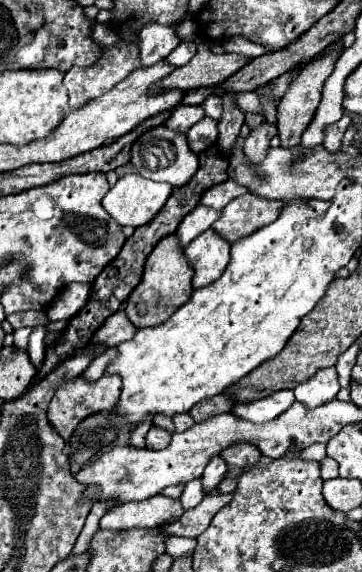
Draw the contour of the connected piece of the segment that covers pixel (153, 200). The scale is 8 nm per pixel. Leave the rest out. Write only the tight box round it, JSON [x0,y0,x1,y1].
[102,174,172,228]

